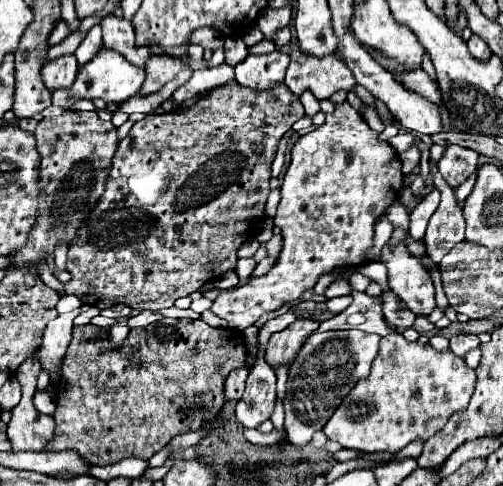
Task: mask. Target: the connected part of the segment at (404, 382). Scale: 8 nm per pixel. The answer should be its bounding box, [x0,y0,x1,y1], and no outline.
[324,334,476,452]

